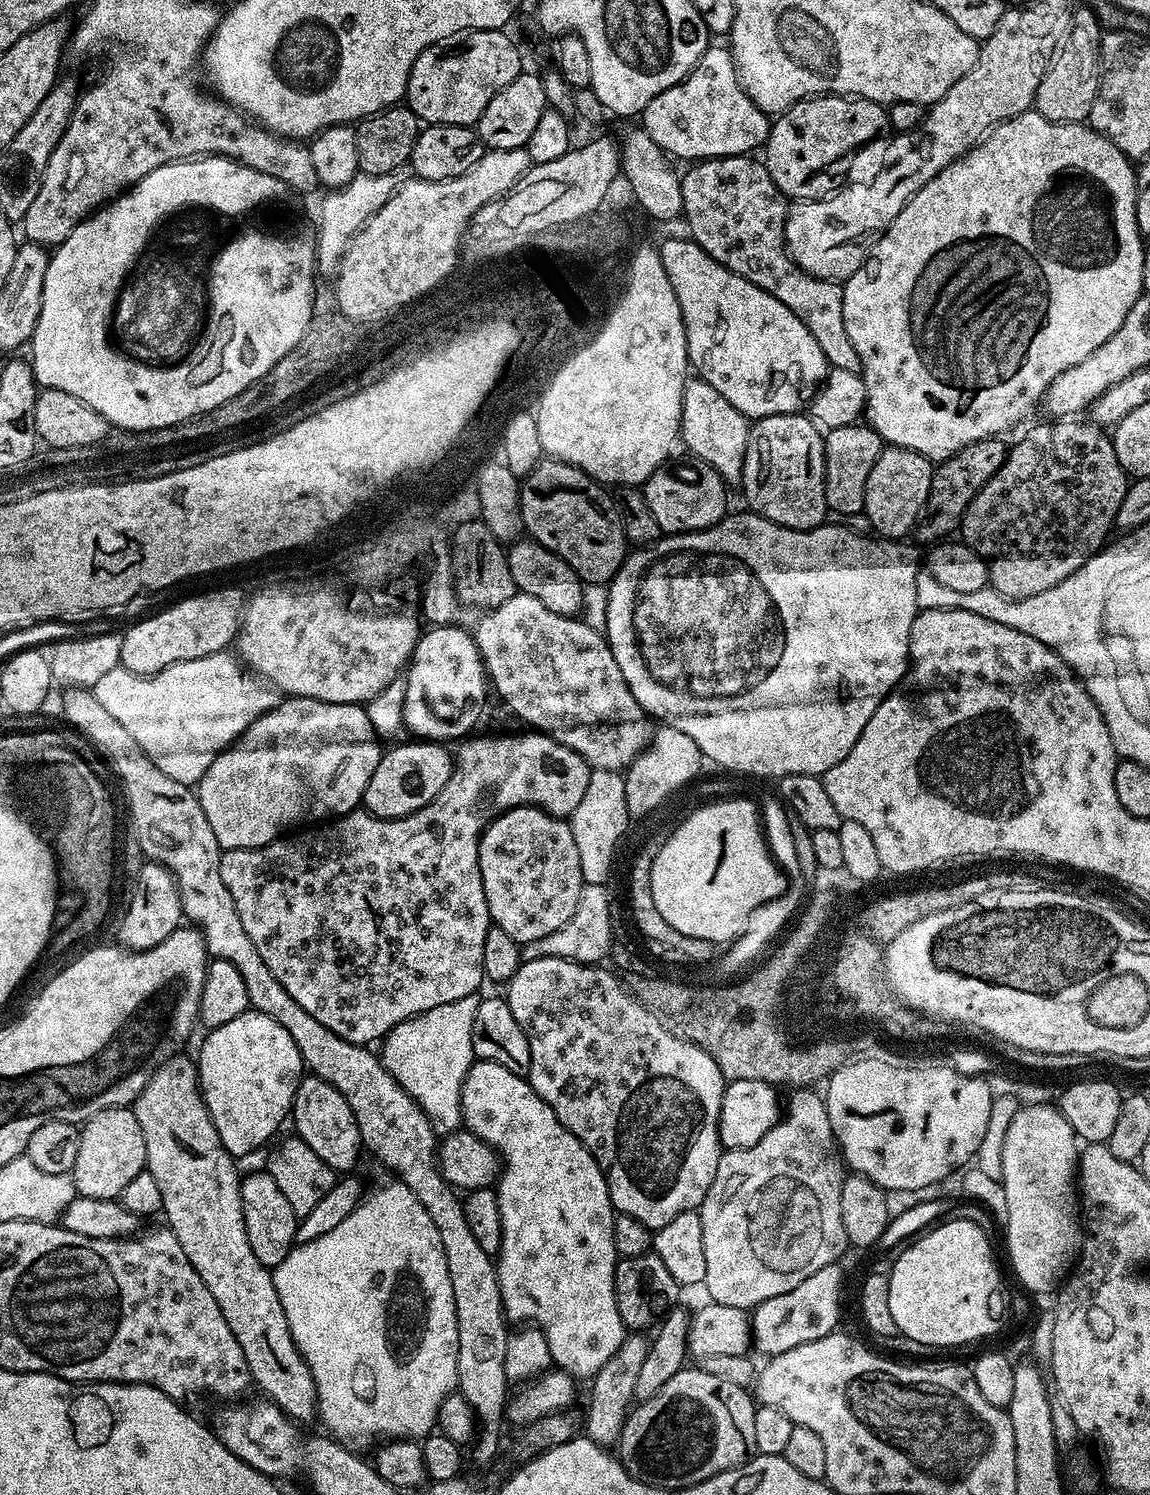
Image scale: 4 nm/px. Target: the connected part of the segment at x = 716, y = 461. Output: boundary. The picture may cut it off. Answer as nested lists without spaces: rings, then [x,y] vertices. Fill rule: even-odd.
[[[692,378],[684,385],[682,394],[682,418],[680,419],[679,439],[693,452],[697,461],[711,466],[729,486],[740,484],[742,470],[746,462],[748,445],[749,417],[744,416],[710,382]]]

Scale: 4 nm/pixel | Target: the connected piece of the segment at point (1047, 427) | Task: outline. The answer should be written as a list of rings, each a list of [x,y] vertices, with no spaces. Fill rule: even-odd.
[[[1060,418],[1055,422],[1048,422],[1052,424],[1036,424],[1032,429],[1029,430],[1028,433],[1025,434],[1024,437],[1021,438],[1020,441],[1015,445],[1014,443],[1009,447],[1008,456],[1002,462],[1002,466],[998,470],[998,474],[994,474],[994,478],[990,478],[990,482],[986,482],[986,486],[982,486],[982,490],[978,490],[978,494],[975,498],[970,502],[970,506],[966,510],[966,514],[962,519],[960,519],[960,527],[958,529],[958,536],[961,541],[965,544],[969,544],[977,554],[982,557],[988,564],[988,582],[989,585],[994,589],[998,590],[998,594],[1002,594],[1005,596],[1007,600],[1021,600],[1022,598],[1030,598],[1030,594],[1038,594],[1039,596],[1042,594],[1042,590],[1050,590],[1052,586],[1058,586],[1058,582],[1062,582],[1066,578],[1070,578],[1072,575],[1077,572],[1082,565],[1088,561],[1089,558],[1096,555],[1097,552],[1100,551],[1101,548],[1105,547],[1106,541],[1104,540],[1108,536],[1108,531],[1113,531],[1116,515],[1118,514],[1118,506],[1122,506],[1122,498],[1126,498],[1126,490],[1128,489],[1128,485],[1130,483],[1130,477],[1127,472],[1125,472],[1123,466],[1118,462],[1118,454],[1114,454],[1114,446],[1112,445],[1112,437],[1109,435],[1105,429],[1095,426],[1090,422],[1085,422],[1083,424],[1080,421],[1080,418]]]

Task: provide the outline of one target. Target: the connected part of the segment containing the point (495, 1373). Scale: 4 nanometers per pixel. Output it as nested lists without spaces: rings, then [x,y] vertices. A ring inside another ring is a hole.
[[[65,687],[64,716],[85,736],[92,740],[92,744],[108,759],[114,775],[120,779],[124,787],[124,796],[128,799],[126,811],[131,819],[132,827],[136,831],[138,842],[141,844],[143,855],[149,861],[160,864],[176,880],[176,889],[180,895],[180,905],[184,916],[191,923],[200,928],[203,934],[204,945],[207,946],[209,957],[218,960],[230,961],[237,967],[246,985],[249,1007],[270,1018],[274,1018],[280,1026],[285,1027],[298,1046],[298,1054],[304,1060],[304,1067],[309,1073],[334,1086],[346,1102],[350,1102],[350,1110],[354,1110],[354,1118],[358,1122],[361,1145],[380,1164],[385,1164],[390,1171],[396,1172],[401,1185],[407,1188],[411,1195],[422,1202],[424,1212],[430,1214],[432,1226],[438,1230],[440,1250],[446,1254],[446,1270],[450,1270],[450,1282],[454,1290],[454,1310],[456,1311],[456,1349],[458,1350],[458,1390],[470,1402],[476,1412],[478,1431],[470,1451],[480,1464],[488,1464],[496,1456],[500,1448],[500,1423],[506,1420],[506,1405],[510,1395],[510,1382],[506,1378],[506,1342],[510,1335],[510,1324],[504,1314],[502,1290],[498,1286],[496,1273],[496,1260],[474,1238],[470,1230],[470,1222],[466,1222],[466,1210],[461,1193],[448,1183],[447,1178],[440,1172],[438,1163],[438,1133],[432,1129],[432,1123],[418,1106],[418,1102],[395,1078],[384,1068],[384,1061],[379,1055],[372,1053],[371,1047],[346,1042],[339,1038],[332,1030],[318,1022],[316,1018],[307,1014],[298,1002],[291,998],[283,989],[282,984],[274,978],[274,974],[266,967],[262,954],[255,949],[254,942],[243,929],[242,918],[238,915],[234,898],[222,879],[221,854],[224,849],[214,838],[214,830],[210,822],[206,822],[206,812],[202,809],[199,795],[189,785],[174,782],[170,774],[162,774],[158,766],[134,742],[133,736],[122,727],[122,722],[117,722],[111,714],[98,702],[95,691],[86,688]]]

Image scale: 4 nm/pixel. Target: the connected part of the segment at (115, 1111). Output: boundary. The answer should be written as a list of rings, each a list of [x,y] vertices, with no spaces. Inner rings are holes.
[[[131,1107],[107,1108],[84,1121],[80,1128],[78,1142],[78,1158],[74,1158],[71,1170],[72,1186],[79,1195],[86,1198],[102,1198],[115,1200],[126,1190],[127,1184],[146,1168],[146,1138],[142,1138],[142,1126],[138,1126],[138,1118]]]

